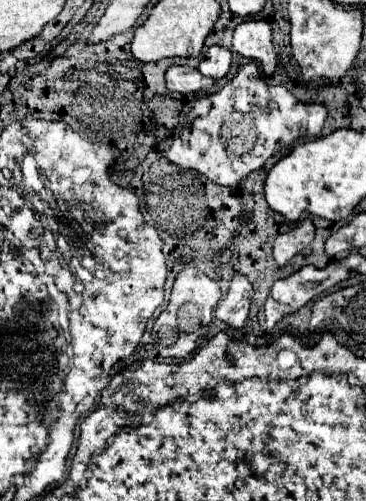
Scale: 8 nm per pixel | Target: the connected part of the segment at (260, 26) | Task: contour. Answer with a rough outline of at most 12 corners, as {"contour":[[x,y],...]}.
{"contour":[[266,21],[234,29],[234,51],[254,59],[264,75],[276,69]]}

